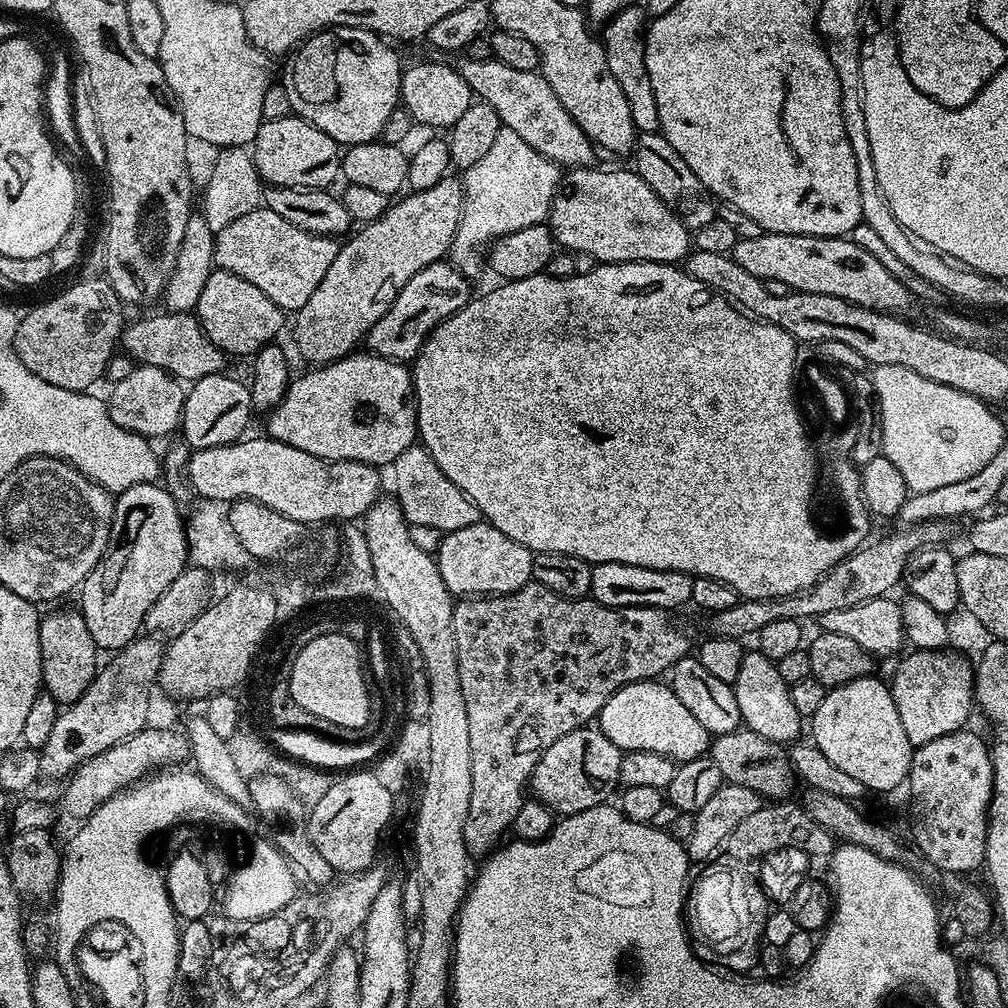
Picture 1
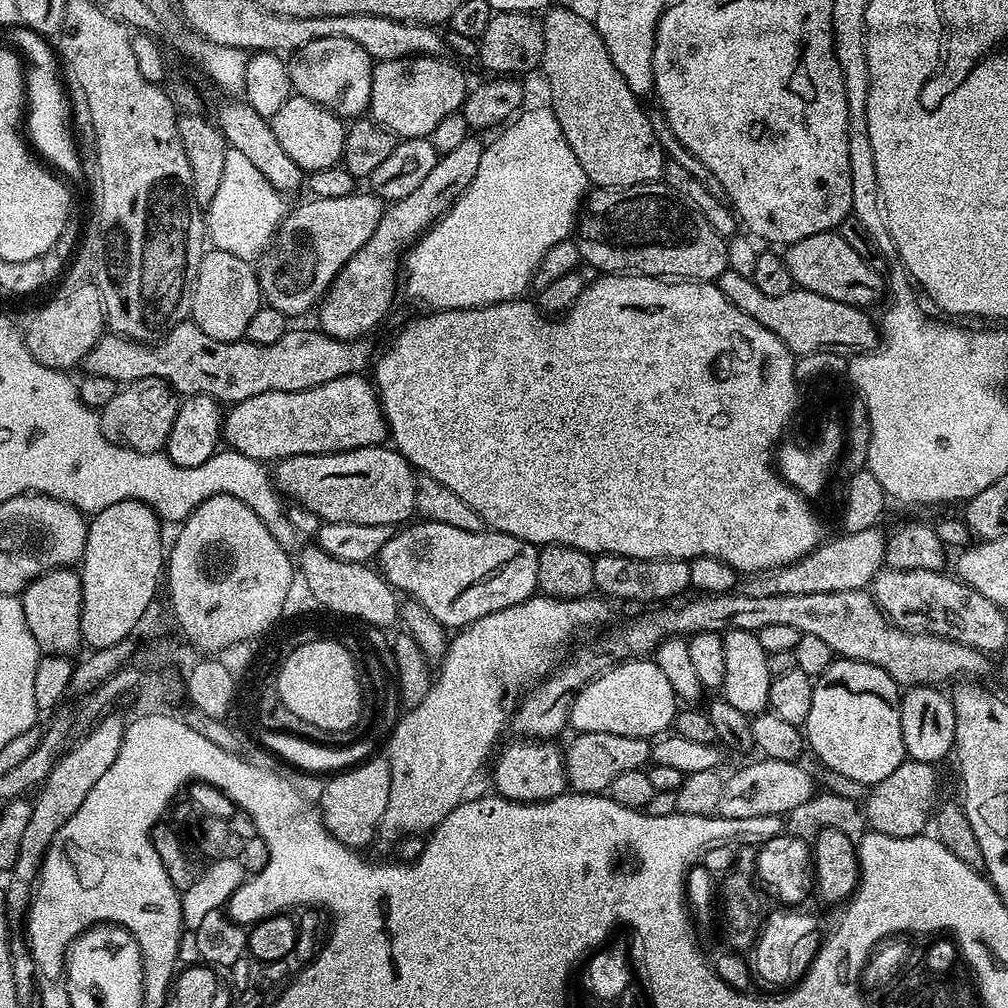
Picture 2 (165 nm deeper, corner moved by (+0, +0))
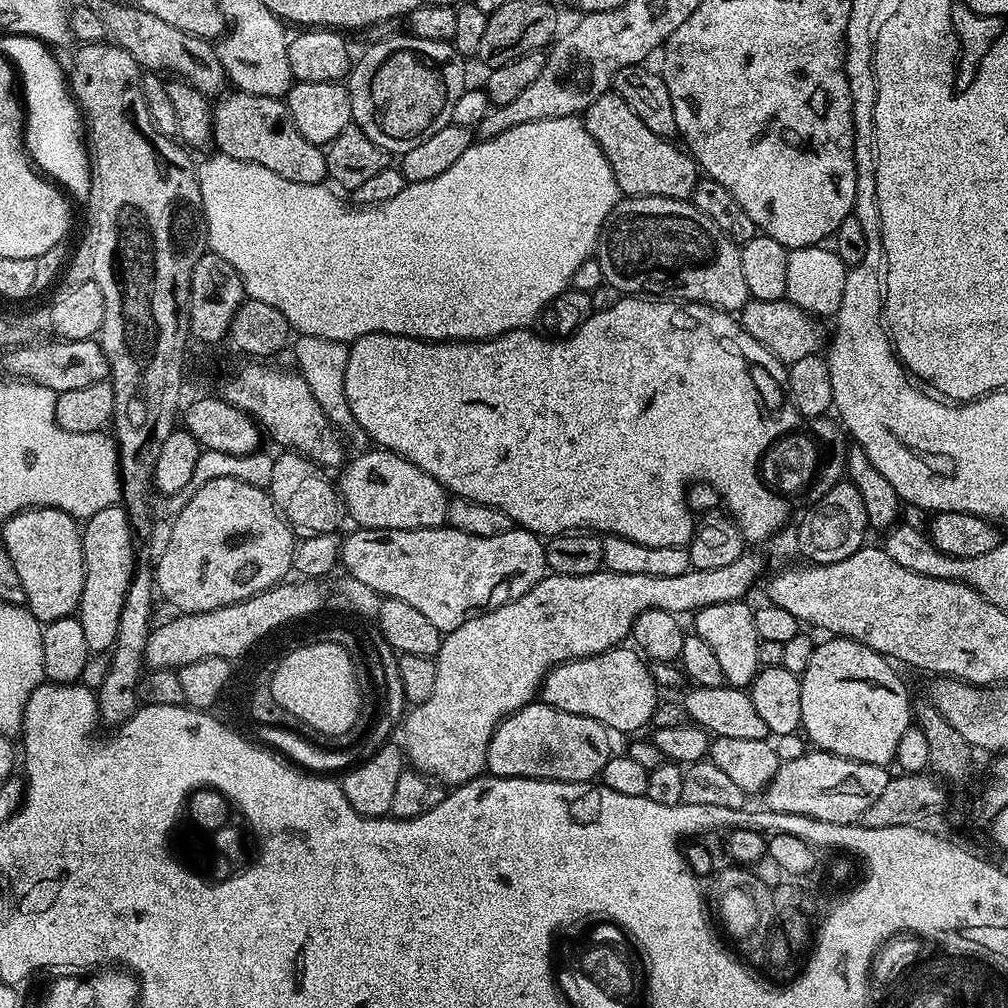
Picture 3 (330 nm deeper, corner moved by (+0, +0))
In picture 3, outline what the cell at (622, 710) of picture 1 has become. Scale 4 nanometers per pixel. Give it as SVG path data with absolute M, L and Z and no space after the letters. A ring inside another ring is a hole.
M617 646L609 652L568 660L551 668L540 685L539 695L551 708L594 718L616 733L636 732L651 721L658 703L656 692L658 685L652 679L651 667L631 647Z

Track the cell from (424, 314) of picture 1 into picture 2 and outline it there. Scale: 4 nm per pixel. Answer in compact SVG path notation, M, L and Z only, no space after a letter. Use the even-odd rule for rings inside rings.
M185 322L171 328L159 342L141 342L128 340L124 336L105 334L100 341L86 354L82 368L87 375L105 376L125 386L138 380L159 377L169 388L181 397L210 396L217 402L235 402L254 398L254 394L267 392L297 392L310 390L314 386L322 386L334 378L354 376L365 371L364 367L373 359L371 339L335 340L319 330L311 332L308 328L293 327L278 342L269 344L251 344L246 338L234 342L218 342L203 332L197 324Z

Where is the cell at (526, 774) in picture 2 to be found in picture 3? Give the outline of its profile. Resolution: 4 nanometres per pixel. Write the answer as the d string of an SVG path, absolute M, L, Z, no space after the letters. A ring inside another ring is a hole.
M533 702L512 712L497 725L490 738L486 768L491 775L506 778L592 782L614 755L611 738L608 727L594 718L566 714L543 702Z

